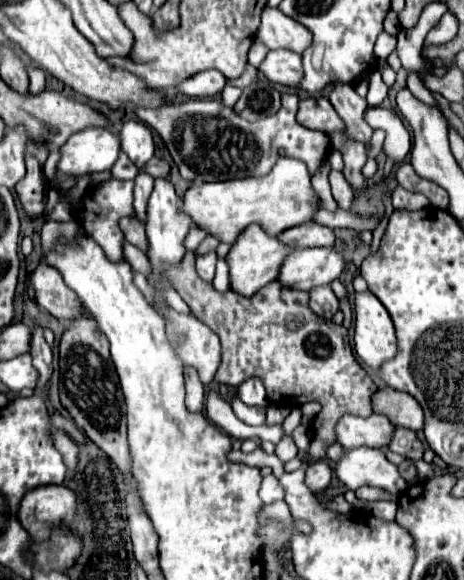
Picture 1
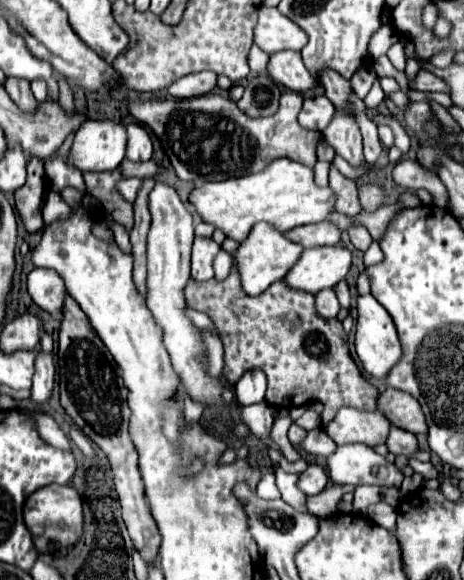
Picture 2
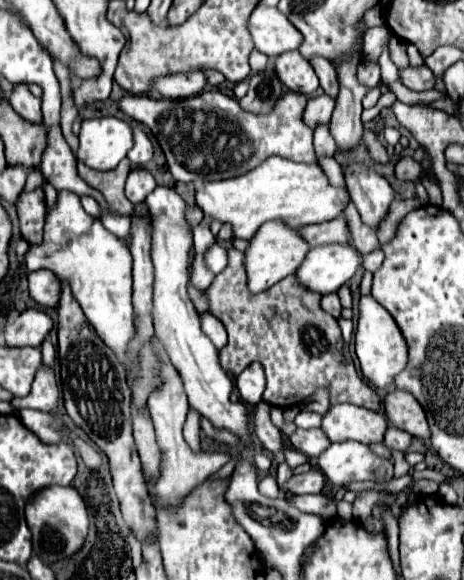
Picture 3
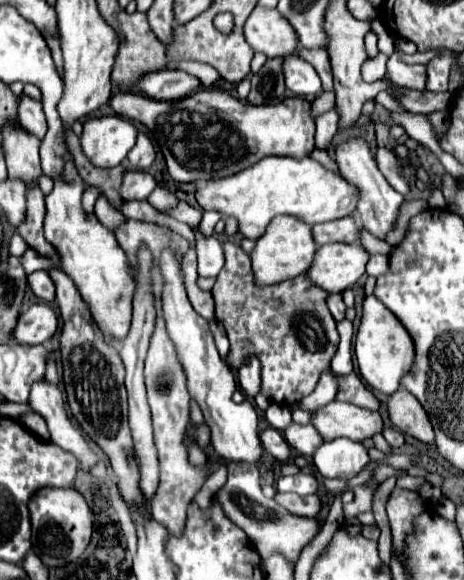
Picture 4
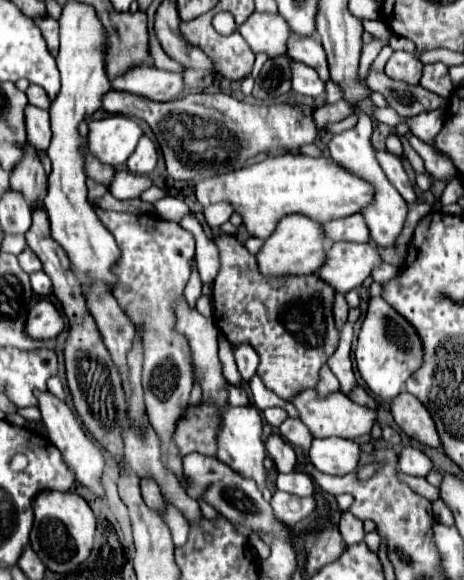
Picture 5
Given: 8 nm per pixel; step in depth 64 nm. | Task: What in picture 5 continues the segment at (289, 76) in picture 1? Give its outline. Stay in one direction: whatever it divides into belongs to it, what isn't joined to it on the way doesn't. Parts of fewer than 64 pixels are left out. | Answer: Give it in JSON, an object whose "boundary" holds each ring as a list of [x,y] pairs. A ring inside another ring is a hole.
{"boundary":[[[292,60],[292,90],[304,96],[322,96],[324,94],[324,82],[320,80],[318,72],[302,62]]]}

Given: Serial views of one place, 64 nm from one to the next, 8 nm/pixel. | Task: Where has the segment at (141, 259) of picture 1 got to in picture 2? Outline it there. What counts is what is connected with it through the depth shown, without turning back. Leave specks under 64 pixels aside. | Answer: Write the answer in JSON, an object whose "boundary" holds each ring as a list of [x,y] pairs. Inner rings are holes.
{"boundary":[[[114,224],[114,232],[116,232],[116,244],[118,244],[126,254],[132,256],[132,244],[130,244],[130,238],[128,238],[126,230],[124,230],[120,224]]]}

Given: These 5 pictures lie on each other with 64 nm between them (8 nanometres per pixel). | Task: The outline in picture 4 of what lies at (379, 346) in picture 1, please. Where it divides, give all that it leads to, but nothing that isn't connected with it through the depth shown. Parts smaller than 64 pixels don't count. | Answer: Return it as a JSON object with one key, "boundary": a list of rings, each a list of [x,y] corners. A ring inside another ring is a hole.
{"boundary":[[[376,296],[364,298],[362,320],[358,326],[354,352],[358,358],[360,374],[368,382],[368,386],[388,396],[400,388],[400,378],[410,370],[414,362],[414,344],[410,334],[400,324],[400,320]]]}

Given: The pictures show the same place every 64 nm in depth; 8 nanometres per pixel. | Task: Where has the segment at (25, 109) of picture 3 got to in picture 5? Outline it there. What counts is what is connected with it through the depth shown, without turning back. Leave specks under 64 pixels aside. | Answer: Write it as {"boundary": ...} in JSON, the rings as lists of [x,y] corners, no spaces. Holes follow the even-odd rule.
{"boundary":[[[26,104],[26,134],[28,134],[28,142],[34,144],[34,148],[38,148],[40,152],[48,150],[52,136],[48,110]]]}

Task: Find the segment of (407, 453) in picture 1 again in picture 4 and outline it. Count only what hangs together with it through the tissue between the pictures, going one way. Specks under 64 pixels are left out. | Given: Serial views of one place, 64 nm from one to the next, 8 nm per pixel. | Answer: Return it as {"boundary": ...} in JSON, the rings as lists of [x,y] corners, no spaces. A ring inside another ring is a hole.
{"boundary":[[[386,428],[386,430],[384,430],[384,438],[386,438],[386,442],[388,442],[392,448],[400,448],[400,446],[404,446],[404,434],[398,432],[398,430]]]}

